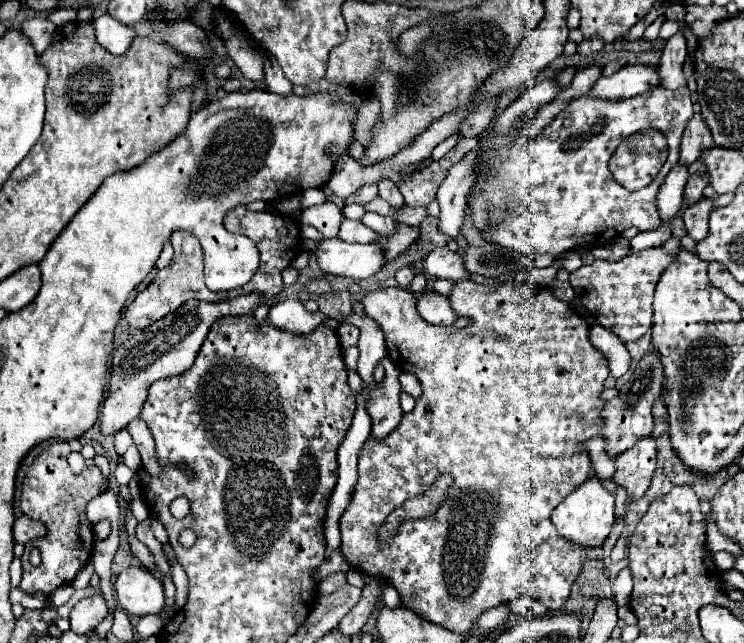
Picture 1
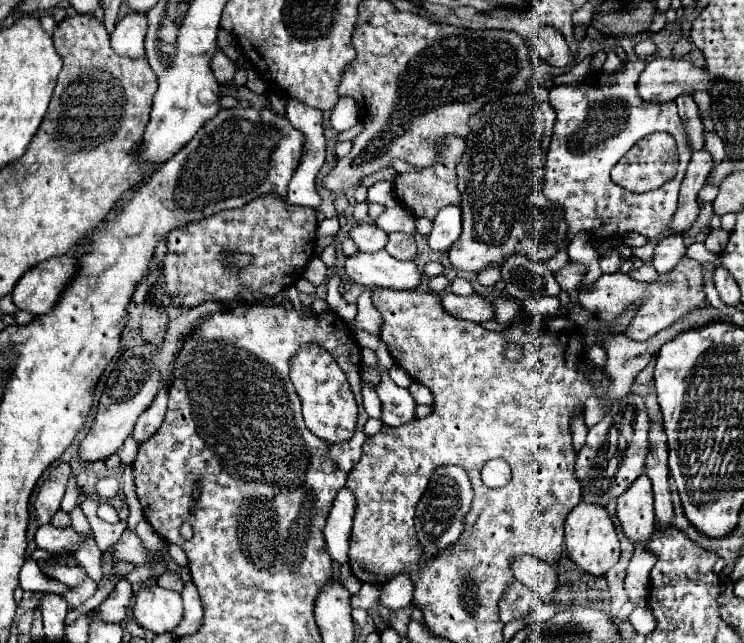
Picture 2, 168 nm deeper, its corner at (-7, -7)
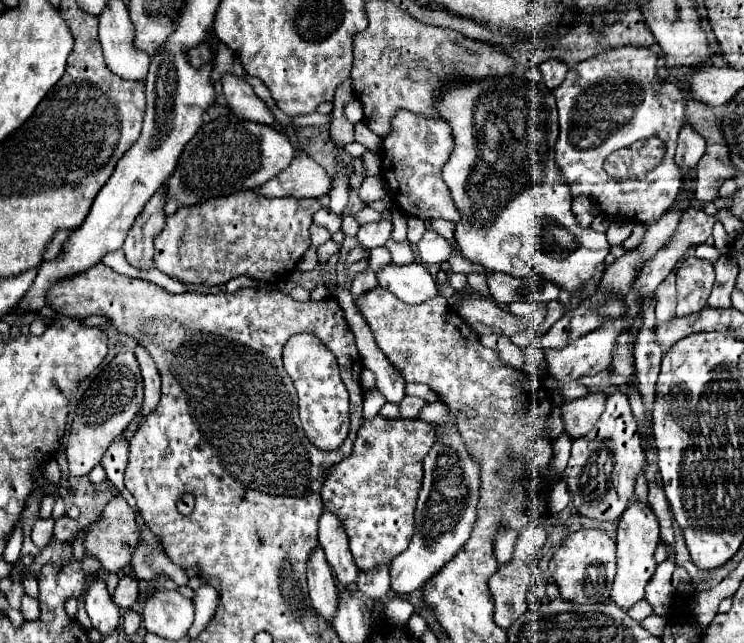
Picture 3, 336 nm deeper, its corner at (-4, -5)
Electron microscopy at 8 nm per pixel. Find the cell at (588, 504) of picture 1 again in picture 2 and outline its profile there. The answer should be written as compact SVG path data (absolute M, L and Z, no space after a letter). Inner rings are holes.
M580 501L566 517L564 523L564 543L566 543L566 551L568 557L580 565L582 571L590 573L590 575L604 575L620 557L620 539L616 535L616 525L612 521L612 517L608 515L606 507L596 507L596 505L588 505L584 501Z

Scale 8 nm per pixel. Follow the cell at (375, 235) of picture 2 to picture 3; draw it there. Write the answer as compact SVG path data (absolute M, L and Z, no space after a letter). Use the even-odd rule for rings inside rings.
M381 219L381 221L373 221L373 223L365 223L359 227L359 233L357 233L357 239L363 247L367 249L373 249L373 247L379 247L379 245L385 245L389 239L391 239L391 231L393 231L393 225L389 219Z

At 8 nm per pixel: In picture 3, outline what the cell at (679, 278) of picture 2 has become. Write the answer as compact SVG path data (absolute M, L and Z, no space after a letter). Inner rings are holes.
M687 257L677 269L677 317L697 313L707 305L715 281L711 261L699 257Z

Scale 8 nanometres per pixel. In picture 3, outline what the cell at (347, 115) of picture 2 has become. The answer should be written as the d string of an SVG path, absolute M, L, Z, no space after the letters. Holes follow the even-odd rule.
M357 99L349 102L349 105L345 105L345 115L347 115L347 119L349 119L352 124L355 124L363 119L363 109Z

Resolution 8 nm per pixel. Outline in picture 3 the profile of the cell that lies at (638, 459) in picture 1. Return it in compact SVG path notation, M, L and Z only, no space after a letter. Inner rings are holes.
M641 501L629 505L629 509L617 521L617 575L611 587L611 599L621 609L631 609L637 601L645 599L645 585L655 575L655 549L659 543L659 523L655 513Z

